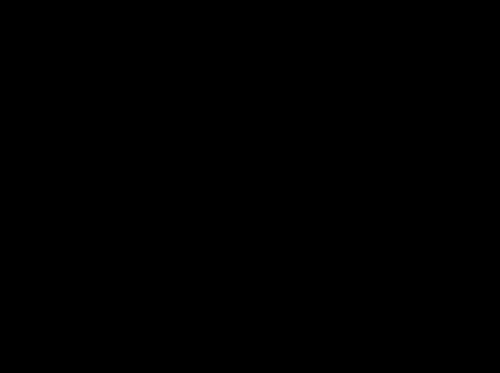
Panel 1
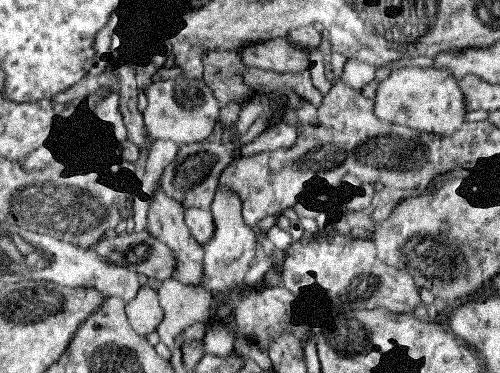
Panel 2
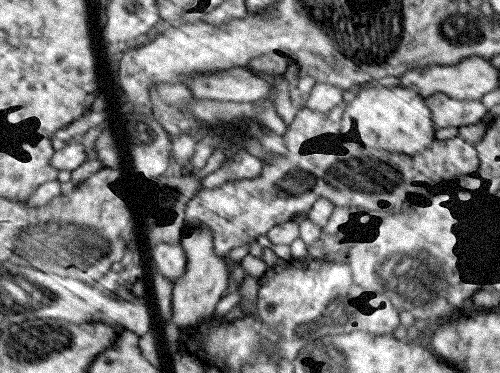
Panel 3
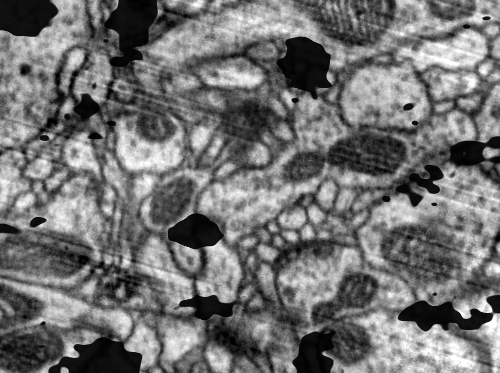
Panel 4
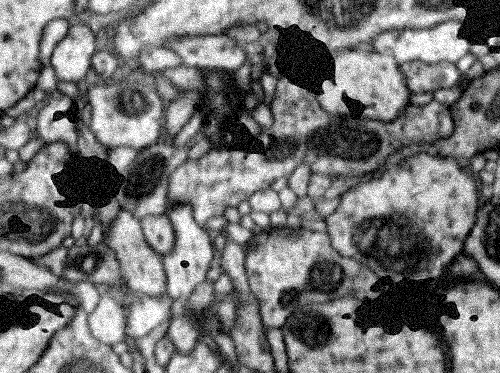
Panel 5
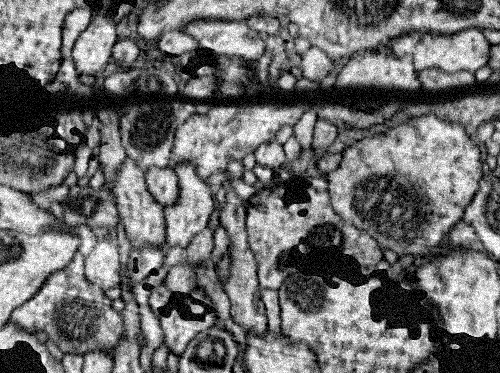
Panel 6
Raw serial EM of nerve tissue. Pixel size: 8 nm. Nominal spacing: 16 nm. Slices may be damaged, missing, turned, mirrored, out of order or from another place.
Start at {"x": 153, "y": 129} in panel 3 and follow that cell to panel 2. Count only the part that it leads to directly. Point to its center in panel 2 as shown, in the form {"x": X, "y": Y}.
{"x": 183, "y": 111}

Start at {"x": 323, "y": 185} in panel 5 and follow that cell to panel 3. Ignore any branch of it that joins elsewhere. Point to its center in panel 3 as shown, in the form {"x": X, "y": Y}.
{"x": 341, "y": 216}

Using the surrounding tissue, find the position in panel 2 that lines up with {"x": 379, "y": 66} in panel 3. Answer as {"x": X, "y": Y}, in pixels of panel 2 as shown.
{"x": 411, "y": 45}

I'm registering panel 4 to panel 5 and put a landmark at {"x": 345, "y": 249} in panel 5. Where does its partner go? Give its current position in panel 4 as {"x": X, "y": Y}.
{"x": 375, "y": 261}

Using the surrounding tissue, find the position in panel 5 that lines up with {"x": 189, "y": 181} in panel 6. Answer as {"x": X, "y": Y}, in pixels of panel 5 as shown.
{"x": 185, "y": 228}

